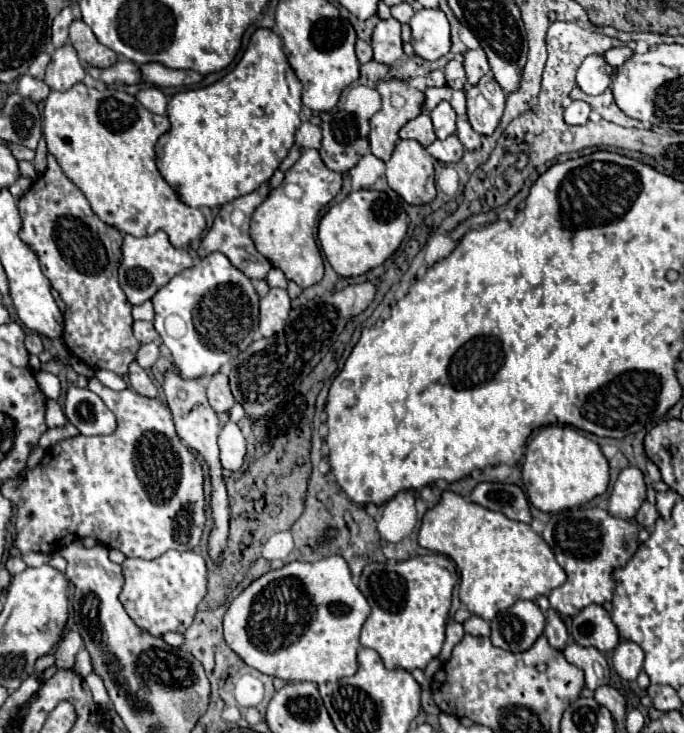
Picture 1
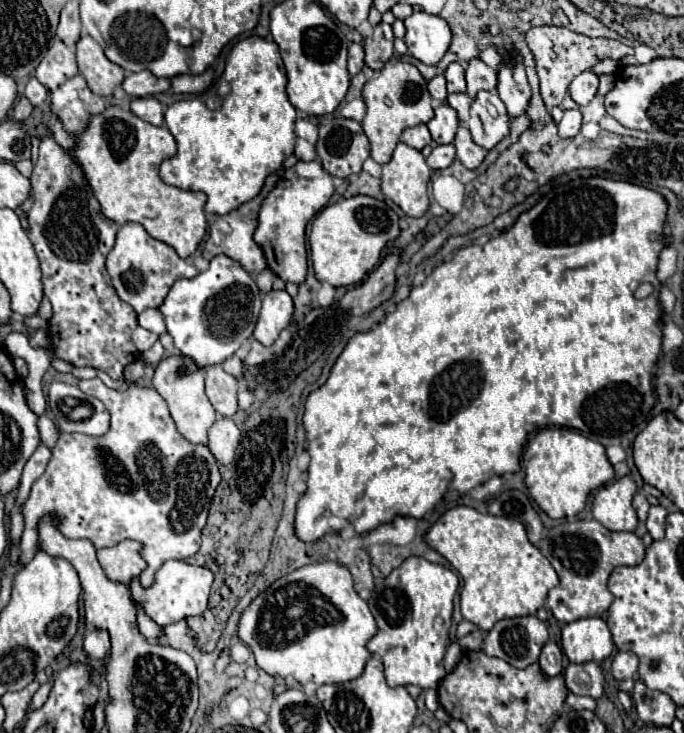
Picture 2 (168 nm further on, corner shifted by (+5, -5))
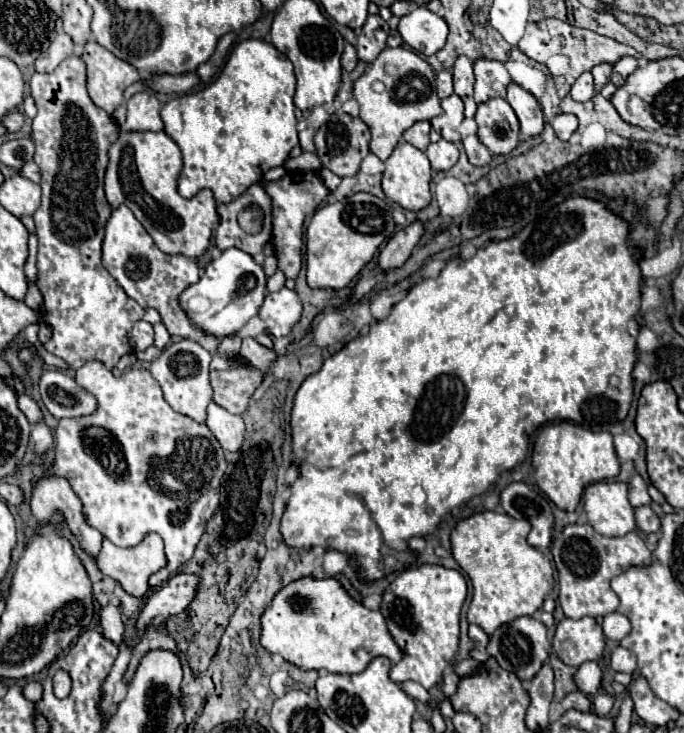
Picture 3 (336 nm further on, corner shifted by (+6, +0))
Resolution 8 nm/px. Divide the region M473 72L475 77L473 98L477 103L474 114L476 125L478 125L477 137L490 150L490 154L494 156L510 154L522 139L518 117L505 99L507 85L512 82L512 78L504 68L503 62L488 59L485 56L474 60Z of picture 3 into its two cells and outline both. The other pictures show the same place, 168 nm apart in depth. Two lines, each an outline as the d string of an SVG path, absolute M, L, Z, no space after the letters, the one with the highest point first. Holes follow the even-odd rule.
M479 57L473 63L474 86L473 98L477 104L492 97L506 96L507 85L512 82L503 62Z
M492 97L487 101L477 104L474 114L476 125L478 125L477 137L490 150L490 154L507 155L517 147L519 140L522 139L520 125L516 113L503 97Z

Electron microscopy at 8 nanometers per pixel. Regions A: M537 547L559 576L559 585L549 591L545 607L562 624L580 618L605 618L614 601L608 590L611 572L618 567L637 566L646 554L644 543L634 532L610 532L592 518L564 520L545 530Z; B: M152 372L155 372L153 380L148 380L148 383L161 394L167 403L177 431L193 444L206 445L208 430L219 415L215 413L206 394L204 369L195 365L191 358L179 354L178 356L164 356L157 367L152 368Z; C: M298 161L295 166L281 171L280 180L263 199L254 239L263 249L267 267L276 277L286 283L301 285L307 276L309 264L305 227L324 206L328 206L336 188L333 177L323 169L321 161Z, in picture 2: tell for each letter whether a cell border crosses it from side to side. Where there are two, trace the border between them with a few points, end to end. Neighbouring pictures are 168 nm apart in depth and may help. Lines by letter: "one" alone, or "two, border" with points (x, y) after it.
A: one
B: one
C: one

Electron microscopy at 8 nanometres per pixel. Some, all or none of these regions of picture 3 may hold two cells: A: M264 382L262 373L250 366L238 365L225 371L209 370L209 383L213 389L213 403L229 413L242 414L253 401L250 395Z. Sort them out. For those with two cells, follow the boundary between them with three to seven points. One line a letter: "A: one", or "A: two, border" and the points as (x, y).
A: one

